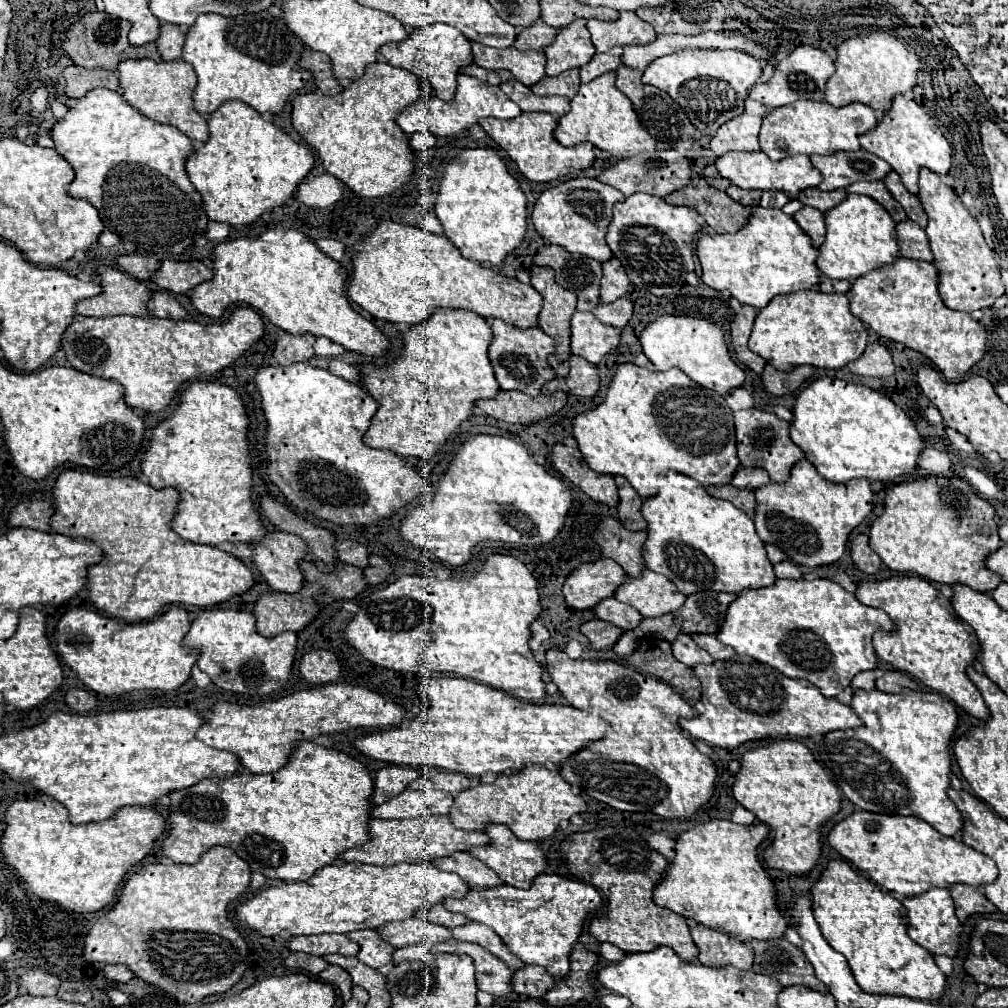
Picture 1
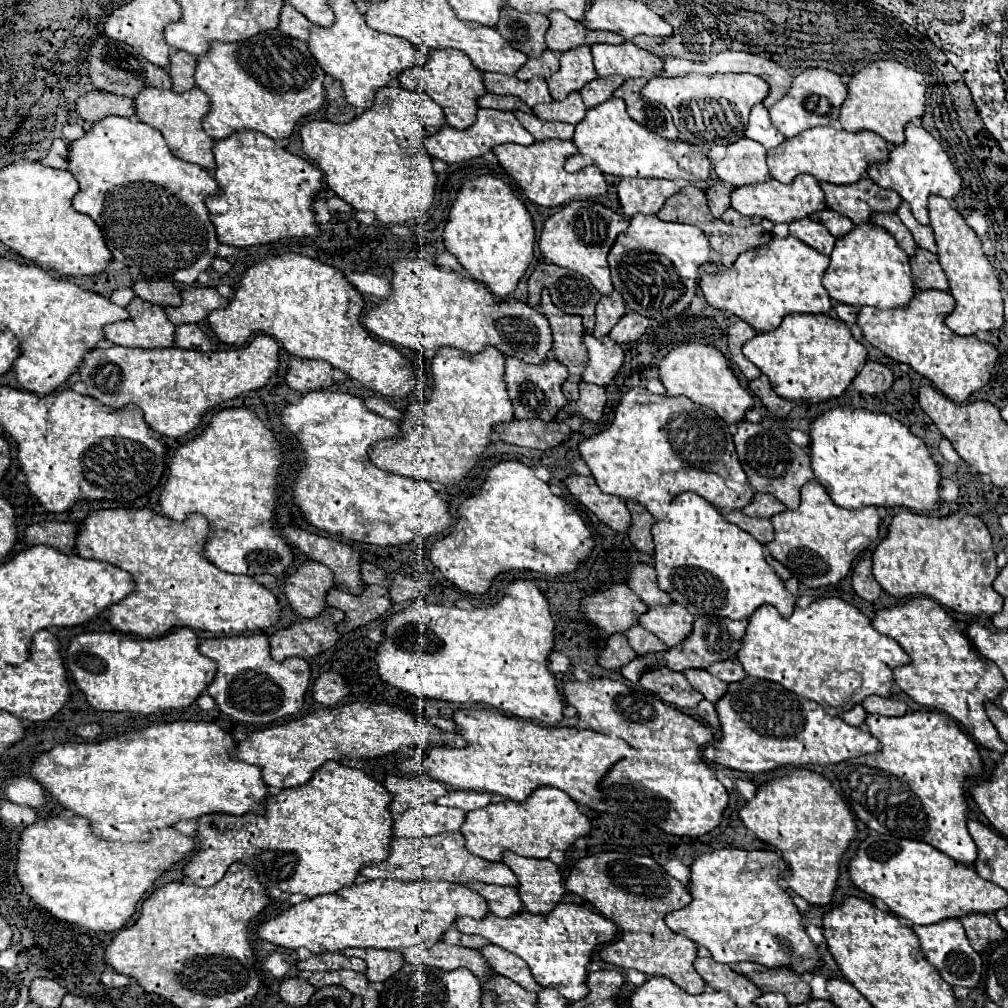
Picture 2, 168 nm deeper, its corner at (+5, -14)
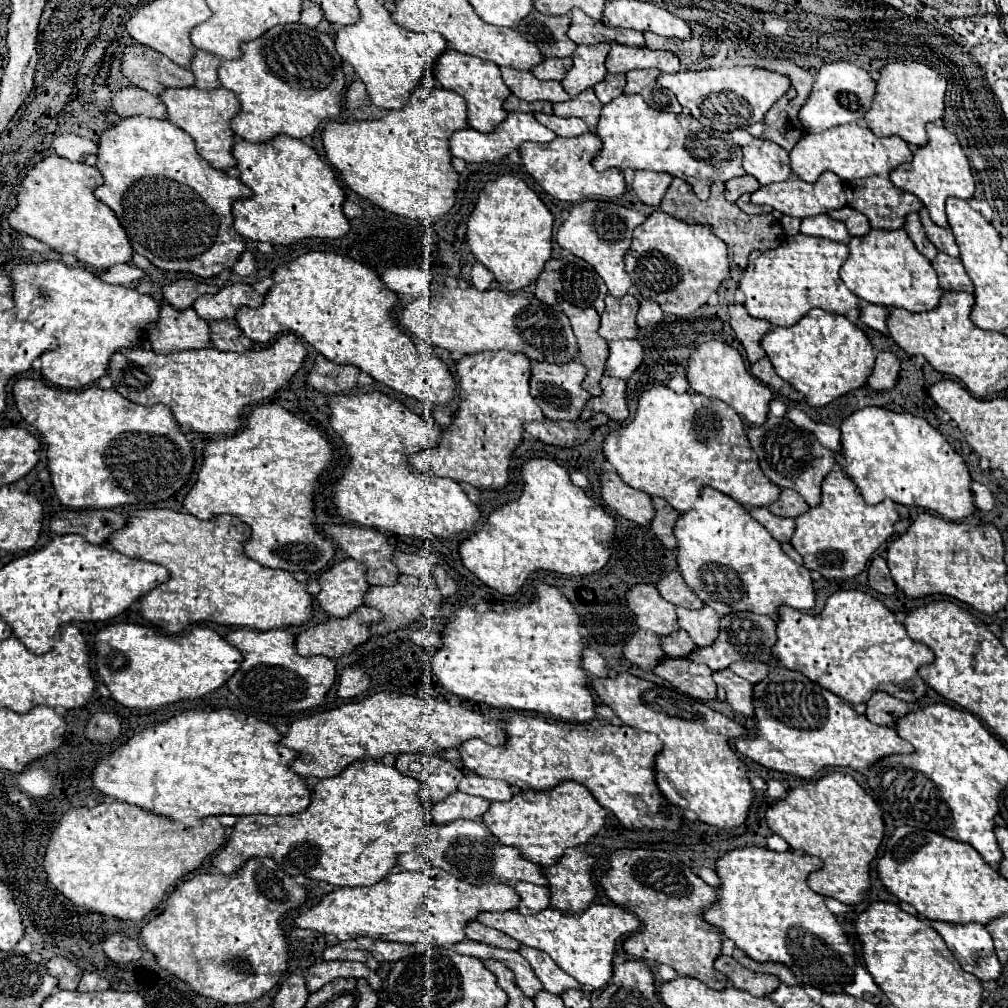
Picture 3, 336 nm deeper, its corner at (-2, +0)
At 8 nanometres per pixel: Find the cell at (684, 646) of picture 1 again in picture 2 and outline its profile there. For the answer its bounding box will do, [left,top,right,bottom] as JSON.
[681,669,725,703]

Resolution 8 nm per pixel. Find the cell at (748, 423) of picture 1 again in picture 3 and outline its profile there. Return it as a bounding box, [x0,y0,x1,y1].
[748,417,836,507]

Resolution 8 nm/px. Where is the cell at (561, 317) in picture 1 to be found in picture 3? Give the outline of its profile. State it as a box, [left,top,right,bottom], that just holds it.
[562,307,608,395]

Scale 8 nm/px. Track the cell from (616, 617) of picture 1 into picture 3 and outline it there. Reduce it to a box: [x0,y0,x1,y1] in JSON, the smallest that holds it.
[660,631,696,659]

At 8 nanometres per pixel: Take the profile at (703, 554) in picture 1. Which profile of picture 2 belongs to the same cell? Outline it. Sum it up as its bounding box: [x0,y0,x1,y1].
[651,495,795,619]

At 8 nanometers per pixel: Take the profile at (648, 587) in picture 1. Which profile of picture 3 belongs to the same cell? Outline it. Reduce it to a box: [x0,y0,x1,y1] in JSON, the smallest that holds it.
[676,607,720,647]

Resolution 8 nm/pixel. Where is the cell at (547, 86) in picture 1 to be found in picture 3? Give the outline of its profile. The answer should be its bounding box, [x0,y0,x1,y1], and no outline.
[554,89,602,133]

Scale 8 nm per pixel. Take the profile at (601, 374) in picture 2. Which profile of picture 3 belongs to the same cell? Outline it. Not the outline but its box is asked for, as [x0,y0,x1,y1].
[606,341,644,379]

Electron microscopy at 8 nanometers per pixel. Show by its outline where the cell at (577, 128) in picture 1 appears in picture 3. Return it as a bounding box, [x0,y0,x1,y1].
[592,95,744,201]

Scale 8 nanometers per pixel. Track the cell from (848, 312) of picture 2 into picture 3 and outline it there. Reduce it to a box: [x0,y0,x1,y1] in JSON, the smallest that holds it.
[860,305,890,335]

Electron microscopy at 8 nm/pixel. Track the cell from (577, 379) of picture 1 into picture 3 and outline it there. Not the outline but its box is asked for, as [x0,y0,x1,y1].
[588,377,628,421]

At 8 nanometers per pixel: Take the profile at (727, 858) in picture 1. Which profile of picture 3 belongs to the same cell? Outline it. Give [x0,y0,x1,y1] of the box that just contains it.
[704,847,856,993]

